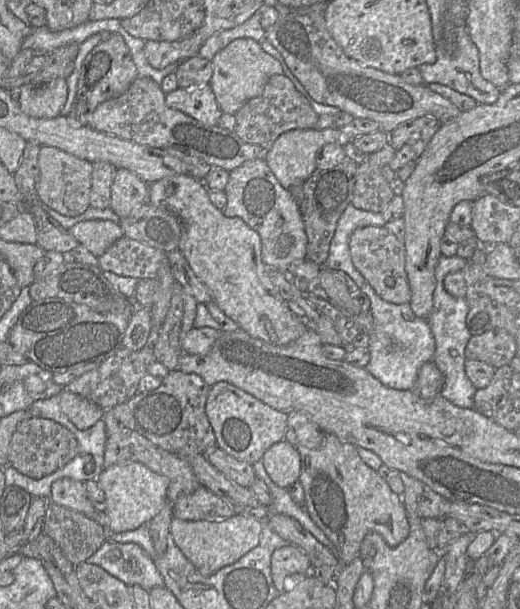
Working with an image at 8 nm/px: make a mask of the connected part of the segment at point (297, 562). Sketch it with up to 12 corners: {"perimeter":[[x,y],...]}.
{"perimeter":[[286,544],[271,556],[271,578],[279,593],[285,578],[308,574],[311,563],[297,546]]}

